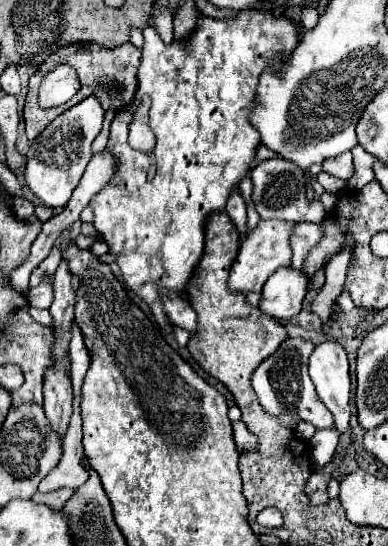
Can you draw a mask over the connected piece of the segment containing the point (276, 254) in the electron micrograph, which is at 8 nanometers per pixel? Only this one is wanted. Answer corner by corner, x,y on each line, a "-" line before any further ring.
260,220
254,230
246,232
246,238
240,244
240,252
230,268
228,288
234,294
248,294
248,292
262,292
264,282
282,266
290,266
292,262
292,250
288,244
288,238
292,234
294,222
284,220

